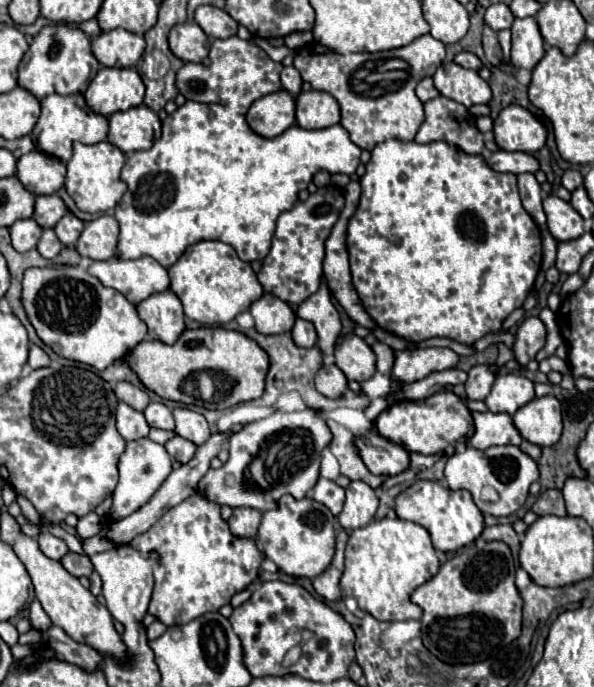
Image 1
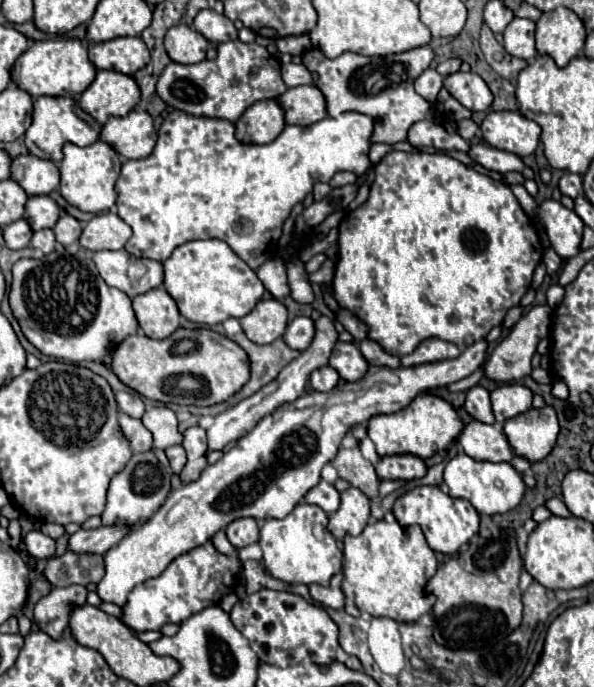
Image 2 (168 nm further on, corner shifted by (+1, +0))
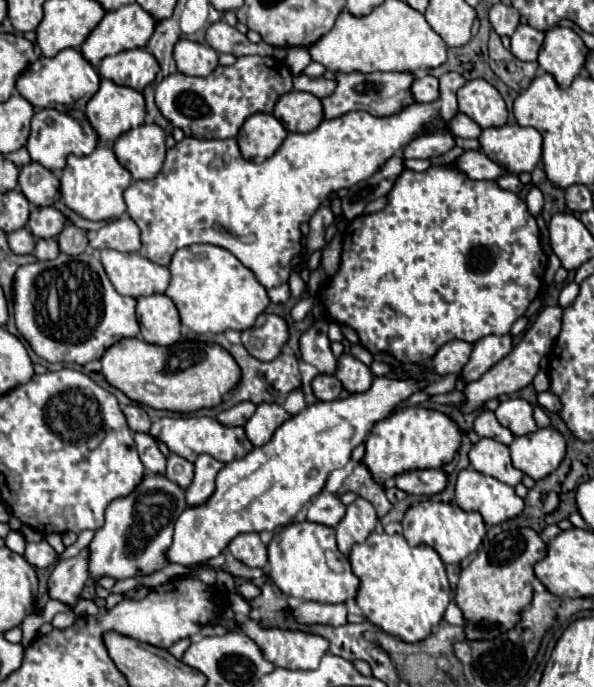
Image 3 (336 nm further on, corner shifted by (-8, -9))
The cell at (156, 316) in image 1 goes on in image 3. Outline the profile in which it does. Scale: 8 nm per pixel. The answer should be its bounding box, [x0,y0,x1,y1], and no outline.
[136,294,180,346]

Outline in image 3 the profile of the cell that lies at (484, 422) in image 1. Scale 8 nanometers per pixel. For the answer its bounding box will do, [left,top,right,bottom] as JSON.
[470,438,524,486]

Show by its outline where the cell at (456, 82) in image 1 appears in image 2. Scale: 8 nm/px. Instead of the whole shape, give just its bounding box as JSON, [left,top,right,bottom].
[443,73,493,111]

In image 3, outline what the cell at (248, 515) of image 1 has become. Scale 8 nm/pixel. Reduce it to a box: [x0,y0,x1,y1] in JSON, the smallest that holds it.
[228,534,266,568]

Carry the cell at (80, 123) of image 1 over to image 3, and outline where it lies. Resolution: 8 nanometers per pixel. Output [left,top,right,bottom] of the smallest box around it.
[28,108,98,172]

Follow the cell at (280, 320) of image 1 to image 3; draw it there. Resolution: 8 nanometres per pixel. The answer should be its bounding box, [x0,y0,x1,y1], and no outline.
[240,314,288,362]

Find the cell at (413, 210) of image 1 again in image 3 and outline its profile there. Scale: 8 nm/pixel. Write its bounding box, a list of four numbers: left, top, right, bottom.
[318,166,548,364]

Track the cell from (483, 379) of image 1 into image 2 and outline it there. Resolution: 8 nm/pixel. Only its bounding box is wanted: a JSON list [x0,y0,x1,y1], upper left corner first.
[465,385,495,423]

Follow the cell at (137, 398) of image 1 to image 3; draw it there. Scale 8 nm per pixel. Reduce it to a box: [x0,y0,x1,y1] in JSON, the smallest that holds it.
[124,404,150,432]

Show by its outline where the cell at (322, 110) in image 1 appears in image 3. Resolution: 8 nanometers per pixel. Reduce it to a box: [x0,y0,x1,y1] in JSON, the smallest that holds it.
[272,90,322,132]

